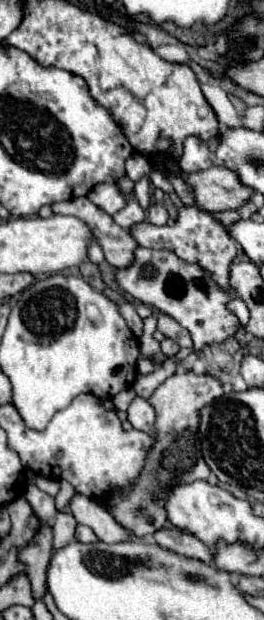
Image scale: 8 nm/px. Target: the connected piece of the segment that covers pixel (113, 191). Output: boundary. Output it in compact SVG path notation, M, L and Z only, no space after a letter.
M97 184L89 194L87 198L91 202L95 202L95 206L99 206L101 210L105 210L107 214L115 214L119 212L121 208L125 208L127 200L123 196L123 192L119 190L119 186L115 184Z

